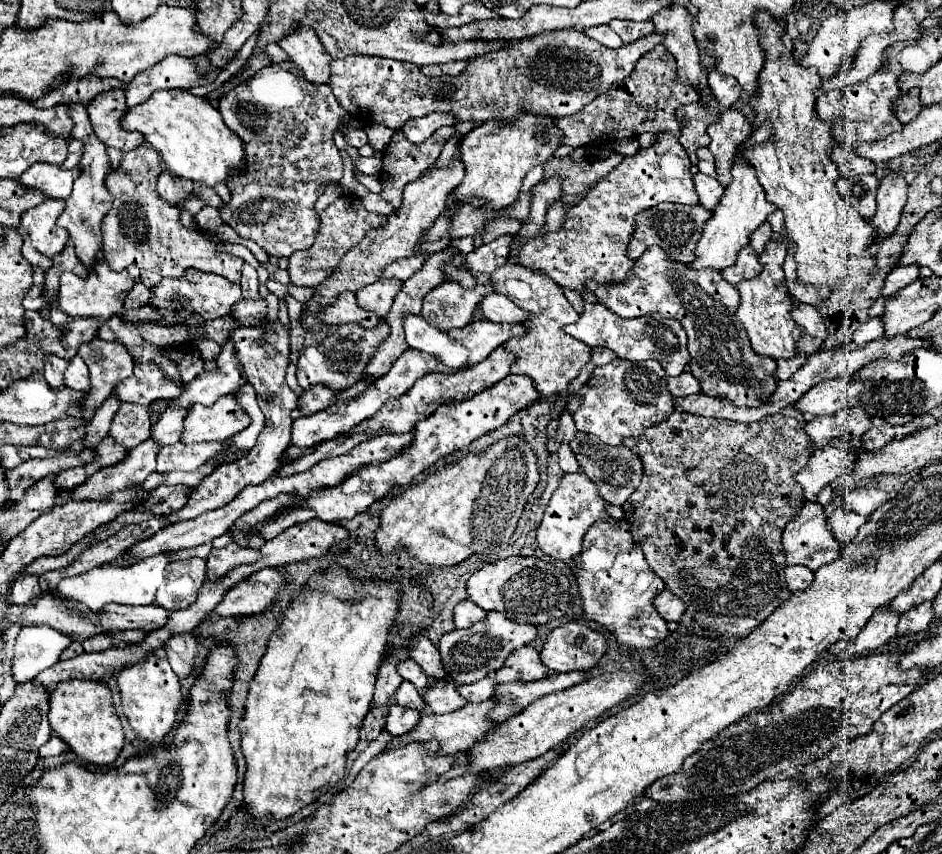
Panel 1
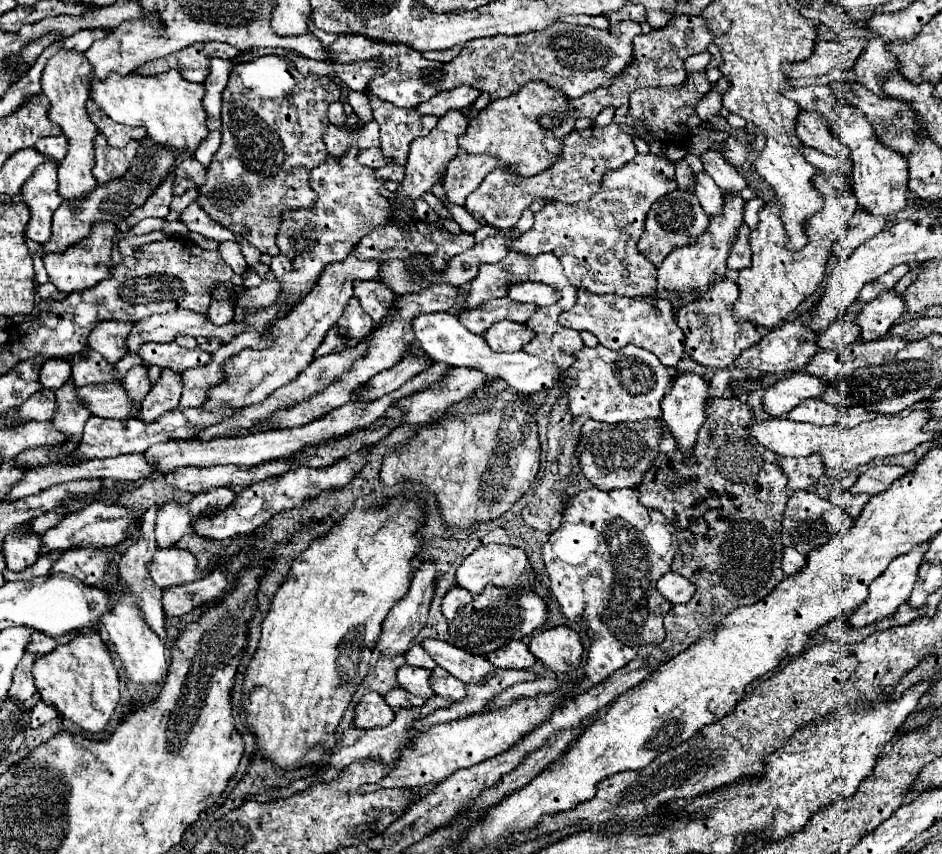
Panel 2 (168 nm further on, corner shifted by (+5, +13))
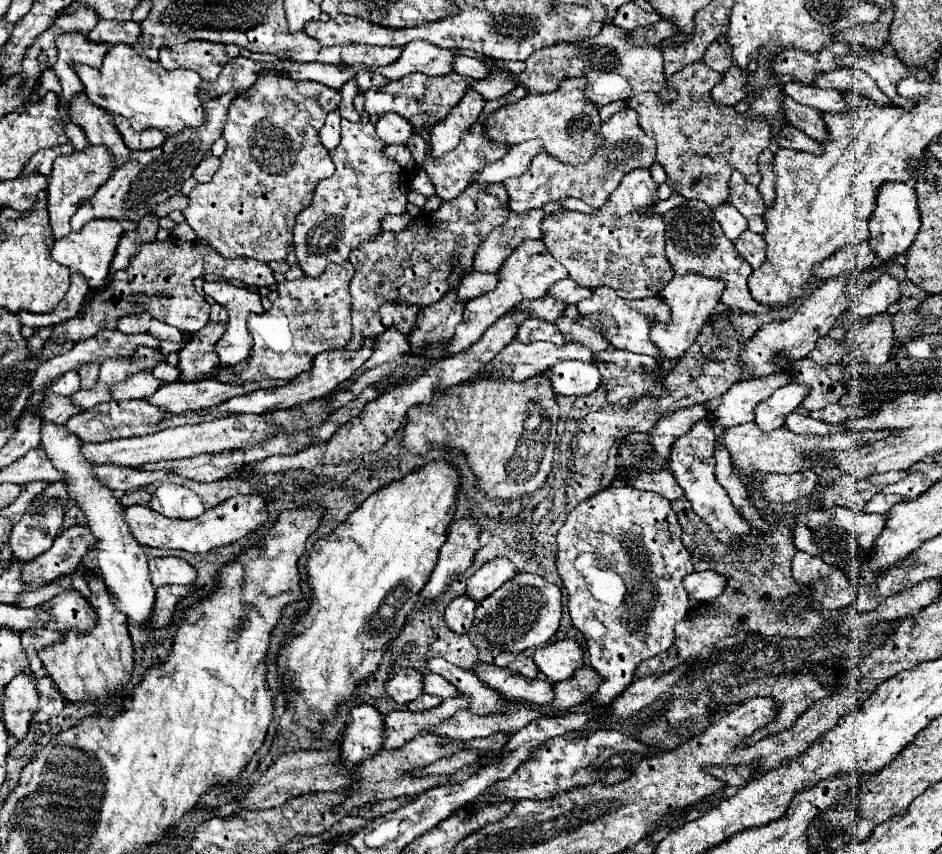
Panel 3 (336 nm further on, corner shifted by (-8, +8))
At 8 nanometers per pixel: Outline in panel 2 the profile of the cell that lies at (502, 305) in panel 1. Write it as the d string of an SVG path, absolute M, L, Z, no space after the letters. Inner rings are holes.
M524 282L514 284L508 290L508 298L516 302L534 302L538 306L552 306L560 300L560 292L542 282Z

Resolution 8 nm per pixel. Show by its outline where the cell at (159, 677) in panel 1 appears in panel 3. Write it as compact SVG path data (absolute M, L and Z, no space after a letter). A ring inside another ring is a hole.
M53 423L41 425L41 447L47 451L53 465L61 473L65 473L67 477L65 483L69 485L71 497L83 509L87 517L87 525L91 527L93 535L99 539L97 559L99 559L99 567L103 571L103 579L109 589L113 605L121 613L125 613L125 617L133 625L137 625L139 629L147 629L147 623L153 617L153 605L155 605L155 587L151 583L151 575L147 569L147 557L143 553L143 547L135 541L127 523L123 521L123 513L121 513L123 507L119 505L119 499L113 495L113 491L109 491L105 485L101 485L95 479L93 467L81 457L79 453L81 445L83 443L77 437L69 435L63 425L53 425Z

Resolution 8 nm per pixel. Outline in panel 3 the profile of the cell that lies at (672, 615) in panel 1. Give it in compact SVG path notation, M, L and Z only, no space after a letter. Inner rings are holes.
M699 571L699 573L691 573L683 579L683 585L689 593L689 597L693 601L709 601L713 597L717 597L723 587L725 587L725 577L713 573L713 571Z

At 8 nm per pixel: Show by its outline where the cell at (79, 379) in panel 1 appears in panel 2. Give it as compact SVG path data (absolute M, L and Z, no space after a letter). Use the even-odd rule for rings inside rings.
M90 350L84 356L78 354L76 360L72 360L72 378L78 386L114 382L116 368L114 368L114 364L106 362L98 352Z

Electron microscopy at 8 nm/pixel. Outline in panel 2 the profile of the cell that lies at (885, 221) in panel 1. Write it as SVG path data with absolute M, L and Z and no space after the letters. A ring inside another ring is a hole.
M858 208L856 214L854 214L854 218L852 218L848 236L844 240L840 240L840 242L834 244L832 256L838 258L838 260L846 260L864 240L870 240L872 236L876 236L878 232L882 232L884 226L886 226L884 218L872 216L872 214L864 212L862 208Z

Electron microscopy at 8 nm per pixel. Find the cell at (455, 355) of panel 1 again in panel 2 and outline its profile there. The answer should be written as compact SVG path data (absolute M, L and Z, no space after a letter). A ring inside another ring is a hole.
M434 312L434 314L422 314L414 320L412 324L416 340L420 342L422 350L434 358L436 362L444 362L450 366L476 366L478 370L482 370L490 380L498 378L504 380L508 386L516 388L518 392L524 394L536 394L554 386L562 386L566 380L572 378L572 374L568 374L568 370L562 370L560 366L556 366L554 362L536 358L532 354L526 354L522 350L518 352L494 352L486 340L482 336L472 334L468 328L464 328L458 318L454 314L448 312Z

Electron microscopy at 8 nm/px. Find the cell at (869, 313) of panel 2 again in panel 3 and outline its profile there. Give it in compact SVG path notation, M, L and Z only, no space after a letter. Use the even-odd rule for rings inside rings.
M893 315L869 317L863 325L849 329L847 341L855 341L857 347L841 363L869 363L883 365L891 359L893 349Z

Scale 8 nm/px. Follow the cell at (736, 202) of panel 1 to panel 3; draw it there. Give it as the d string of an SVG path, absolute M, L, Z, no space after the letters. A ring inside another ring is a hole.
M685 273L685 275L675 275L673 281L669 281L669 285L659 293L659 297L671 307L671 325L663 325L663 323L653 321L651 339L661 349L665 359L675 361L689 349L689 345L699 335L701 327L707 323L707 319L719 307L723 289L725 289L725 285L721 287L721 281L717 281L717 279Z

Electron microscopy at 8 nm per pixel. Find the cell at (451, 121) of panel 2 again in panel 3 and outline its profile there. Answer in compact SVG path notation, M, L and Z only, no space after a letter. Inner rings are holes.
M467 91L465 97L451 109L445 121L437 123L431 131L431 157L443 157L445 153L453 151L457 143L461 143L463 133L469 131L479 119L485 101L475 91Z

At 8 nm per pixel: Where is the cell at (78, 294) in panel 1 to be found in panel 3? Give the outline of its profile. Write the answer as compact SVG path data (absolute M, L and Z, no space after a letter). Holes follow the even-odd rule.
M97 219L87 223L79 233L71 233L63 239L57 239L51 255L57 263L61 263L63 267L67 267L71 273L81 273L91 289L103 289L107 285L109 279L109 271L111 271L111 261L115 257L115 247L117 241L121 237L121 233L127 231L127 223L125 221L113 221L113 219Z

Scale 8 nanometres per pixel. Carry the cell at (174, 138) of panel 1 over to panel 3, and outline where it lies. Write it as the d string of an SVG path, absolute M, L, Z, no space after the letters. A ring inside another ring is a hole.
M113 45L101 69L91 69L89 65L75 65L75 71L85 85L87 99L109 111L123 115L129 119L135 131L143 131L147 127L155 127L169 137L181 133L189 127L199 127L205 121L203 101L197 97L197 89L201 89L201 75L189 69L165 71L157 61L149 61L133 51L129 45Z

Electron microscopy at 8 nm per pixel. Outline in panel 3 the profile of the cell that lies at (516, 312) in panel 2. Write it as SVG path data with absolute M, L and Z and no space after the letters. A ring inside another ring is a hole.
M541 297L535 301L521 301L521 305L517 305L515 311L525 311L525 313L529 313L529 317L537 317L541 321L553 323L565 307L567 305L563 301L557 301L553 297Z

